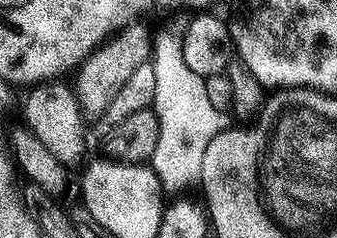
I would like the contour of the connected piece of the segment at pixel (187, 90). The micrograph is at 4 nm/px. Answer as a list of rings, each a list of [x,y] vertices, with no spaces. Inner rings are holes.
[[[179,20],[179,22],[167,23],[161,31],[156,31],[156,33],[153,34],[153,53],[151,55],[151,61],[155,68],[155,100],[153,101],[151,108],[156,112],[157,119],[159,120],[159,144],[155,144],[155,152],[151,159],[151,165],[154,172],[159,176],[162,191],[165,192],[169,192],[169,190],[181,190],[177,192],[185,192],[185,189],[187,189],[192,182],[194,185],[201,176],[203,155],[207,153],[207,144],[211,144],[211,140],[215,140],[215,136],[219,136],[225,130],[230,129],[231,126],[231,122],[229,122],[230,115],[224,110],[213,107],[213,105],[211,105],[211,100],[207,100],[207,84],[205,83],[205,79],[199,77],[195,72],[191,72],[191,68],[187,68],[187,60],[183,57],[183,40],[181,39],[181,35],[184,33],[185,22]]]

